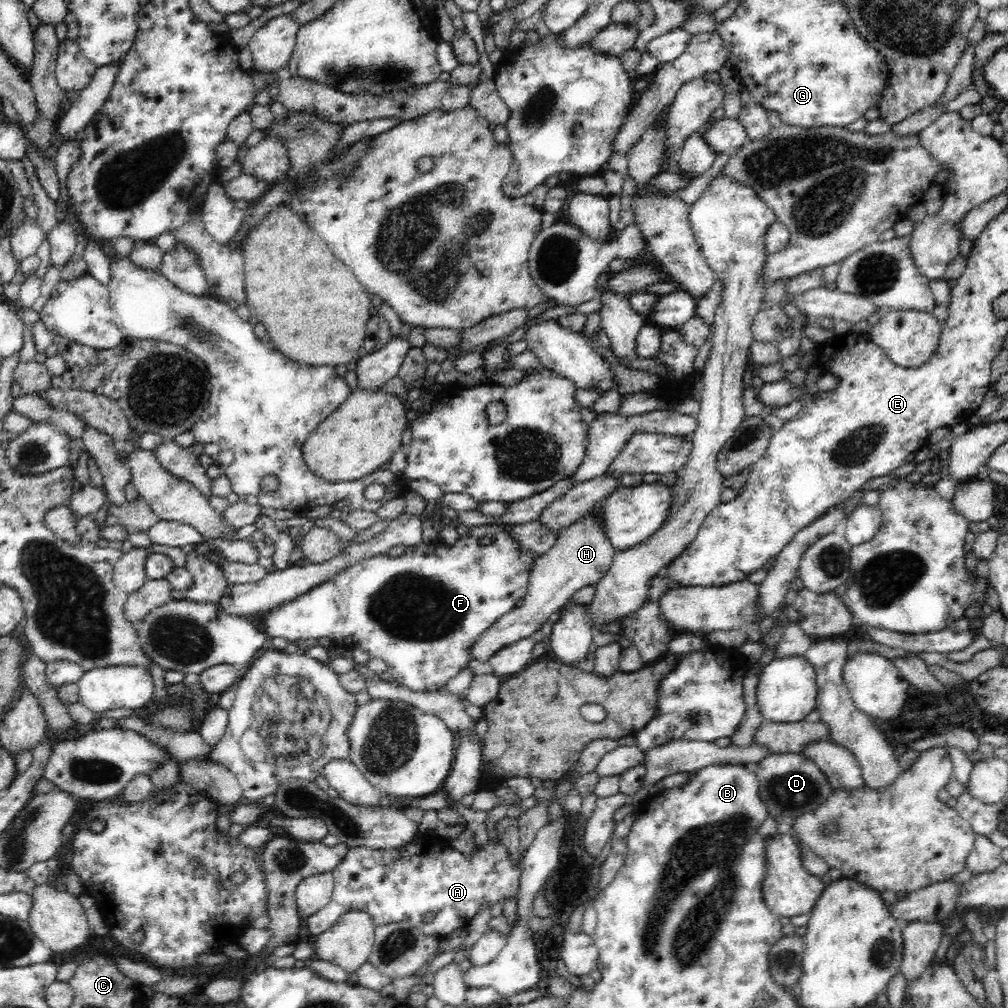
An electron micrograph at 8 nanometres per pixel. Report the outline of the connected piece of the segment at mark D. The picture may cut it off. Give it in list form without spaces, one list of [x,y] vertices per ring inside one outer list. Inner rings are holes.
[[[804,753],[770,754],[752,768],[760,782],[759,794],[766,803],[768,816],[772,818],[789,820],[796,815],[816,810],[834,790],[822,770],[810,758],[804,757]]]

